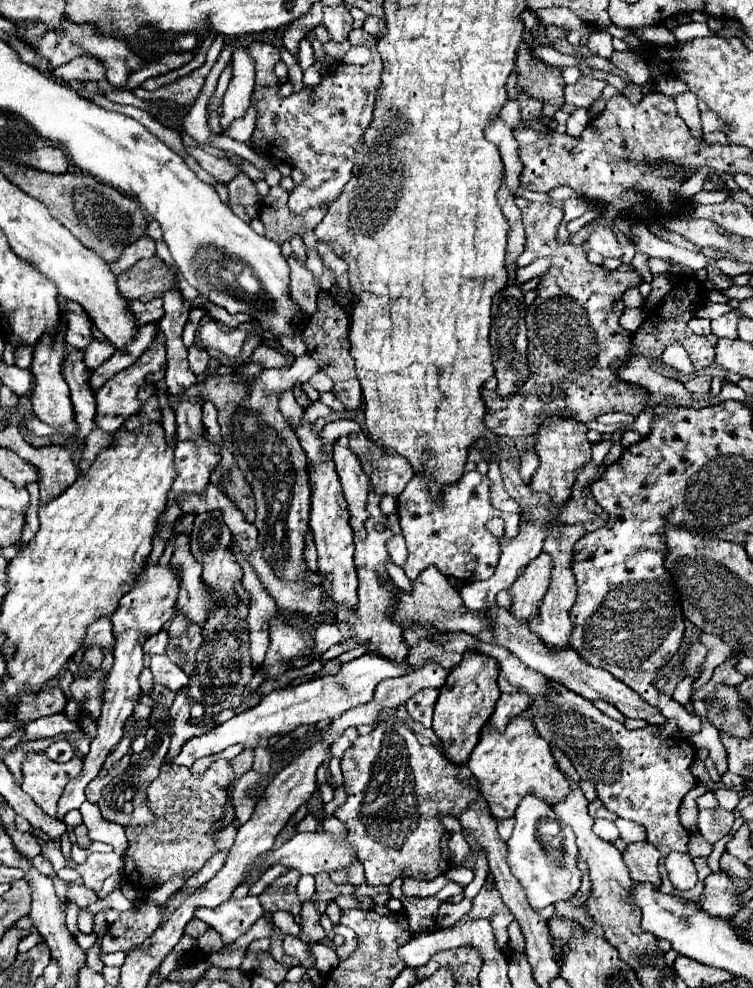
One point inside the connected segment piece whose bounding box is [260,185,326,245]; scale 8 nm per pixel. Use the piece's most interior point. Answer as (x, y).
(281, 225)

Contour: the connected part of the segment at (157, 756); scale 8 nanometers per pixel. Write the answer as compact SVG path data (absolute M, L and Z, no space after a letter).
M154 683L152 693L152 713L146 719L146 739L148 739L148 747L142 753L134 753L132 755L132 767L118 777L114 783L116 787L104 787L102 791L102 799L100 799L100 813L106 821L118 823L118 825L142 825L142 827L150 827L156 823L156 815L150 811L148 801L146 801L146 787L152 779L158 777L158 771L164 763L168 745L170 745L170 733L164 733L170 729L170 707L174 701L174 691L168 687L162 687L158 683Z

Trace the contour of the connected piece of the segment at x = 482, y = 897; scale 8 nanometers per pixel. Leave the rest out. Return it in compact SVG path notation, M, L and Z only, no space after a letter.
M484 883L480 893L472 901L472 911L464 915L462 921L470 921L474 917L486 917L492 923L498 949L502 949L506 945L506 925L510 925L514 919L508 907L504 907L504 901L500 899L500 893L496 891L496 887L490 887L488 883Z

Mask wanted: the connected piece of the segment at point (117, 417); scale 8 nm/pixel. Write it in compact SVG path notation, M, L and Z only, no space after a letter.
M158 329L148 351L144 351L144 355L132 367L120 371L112 379L108 379L108 383L104 383L104 387L96 393L96 401L98 401L96 419L94 419L96 425L106 433L116 433L128 417L136 415L144 407L144 401L138 397L140 387L146 385L146 375L150 375L152 371L160 371L160 367L166 367L166 349L164 349L164 333Z

